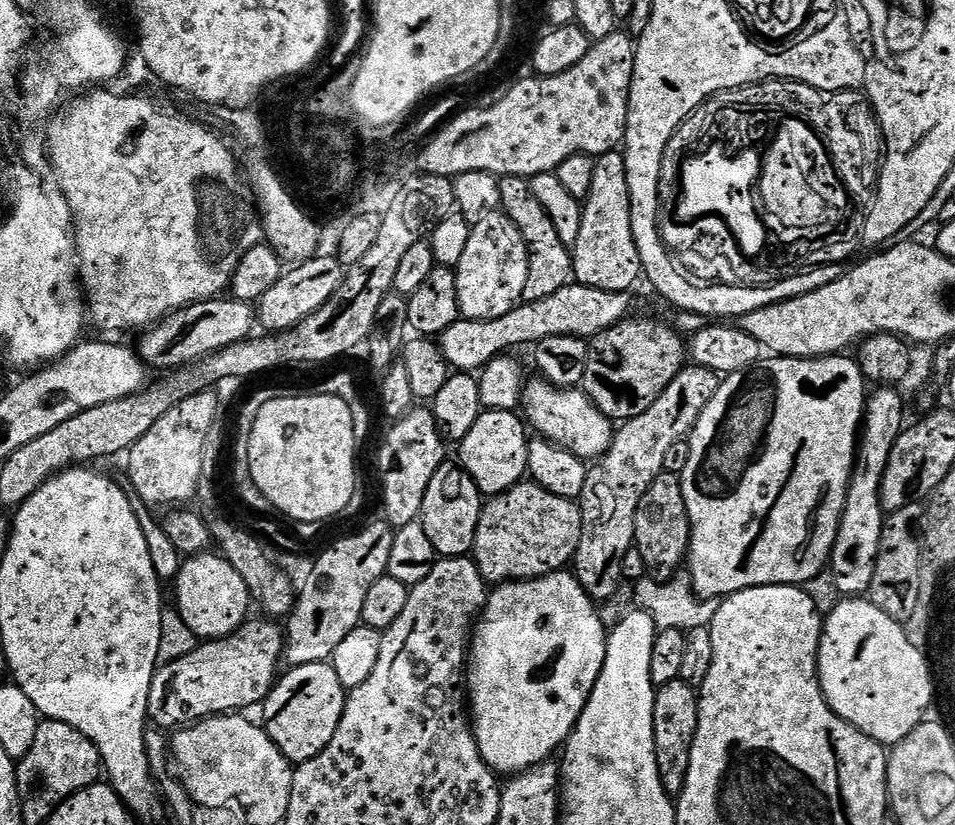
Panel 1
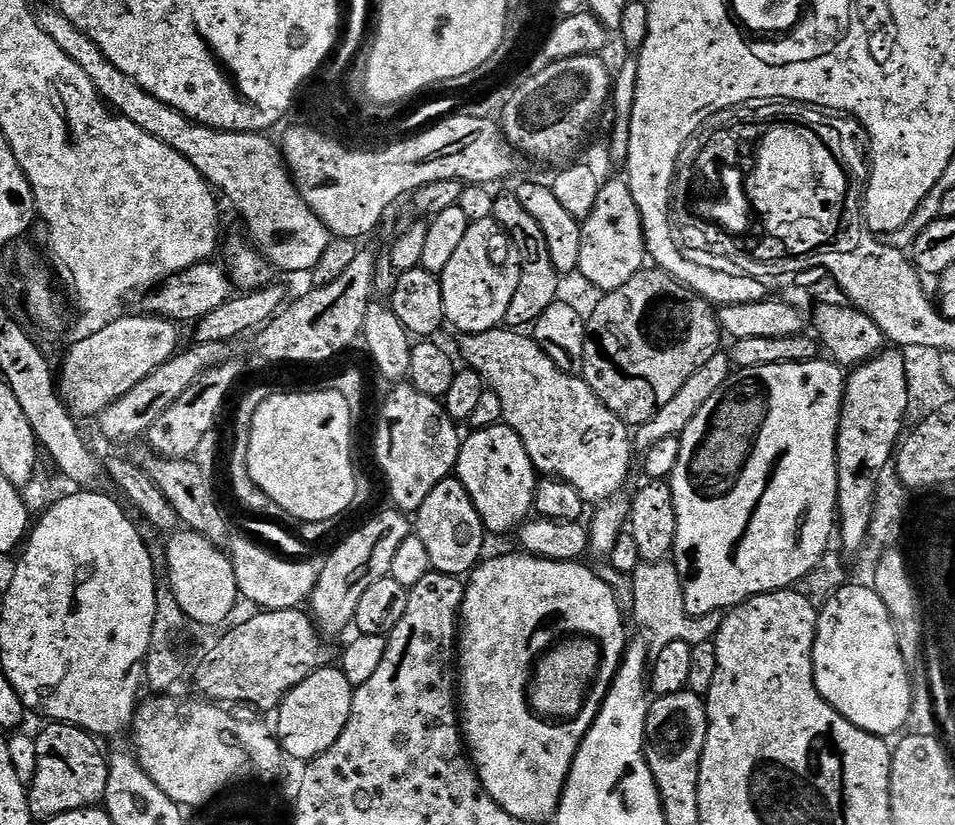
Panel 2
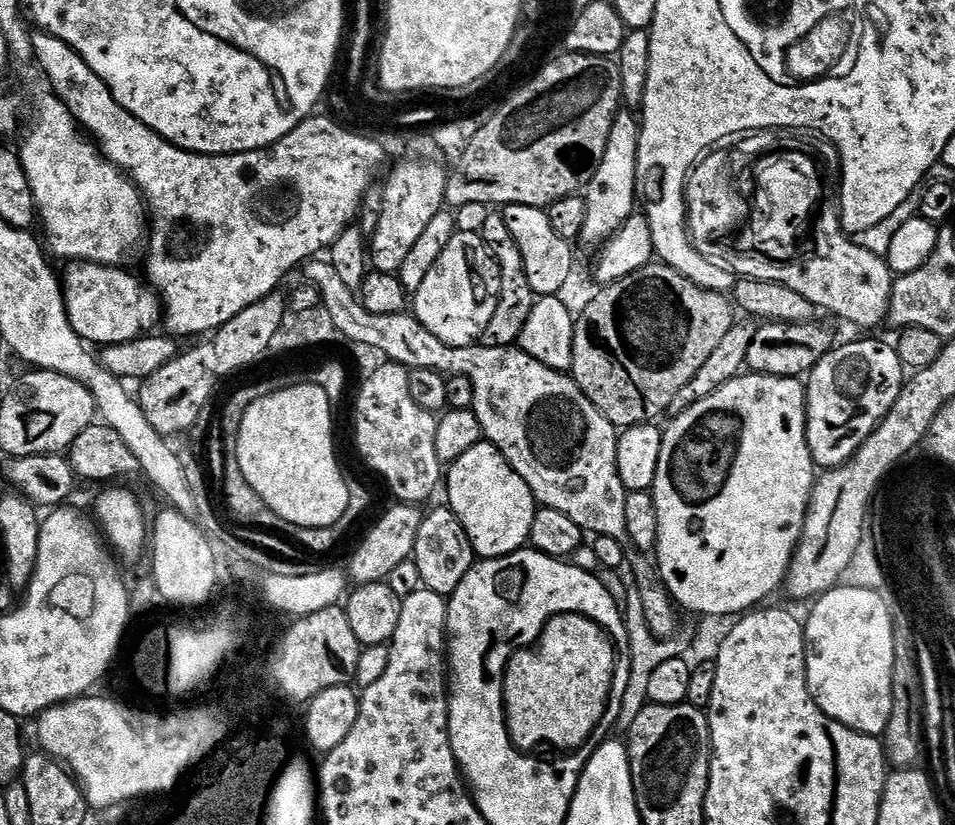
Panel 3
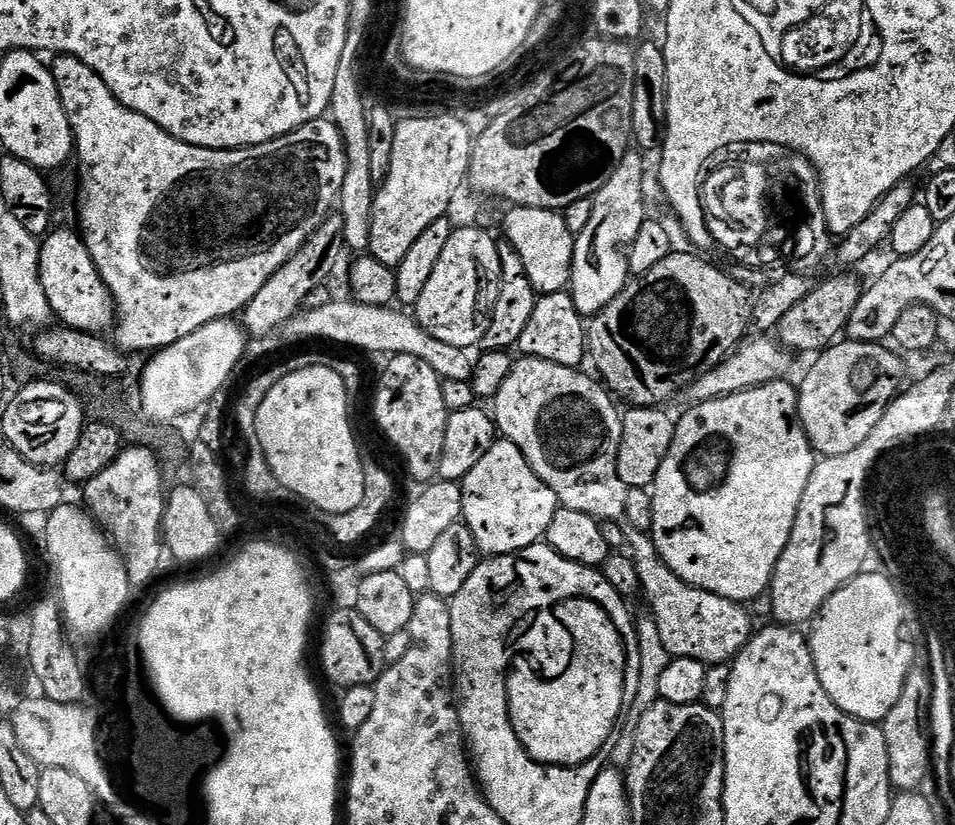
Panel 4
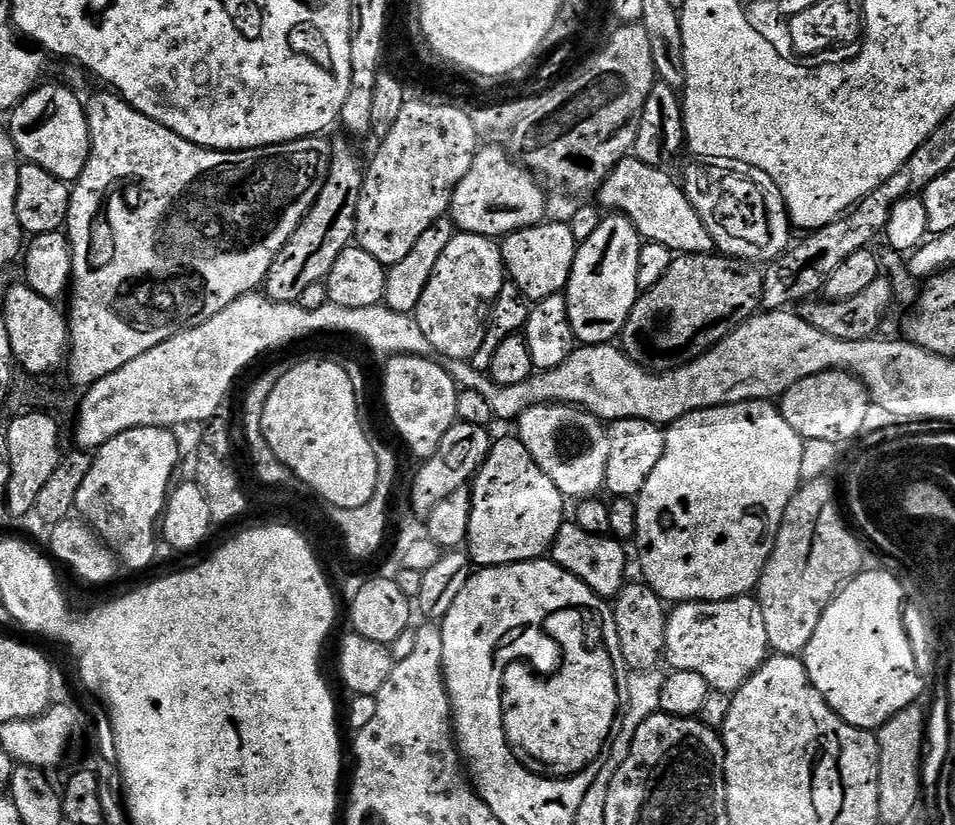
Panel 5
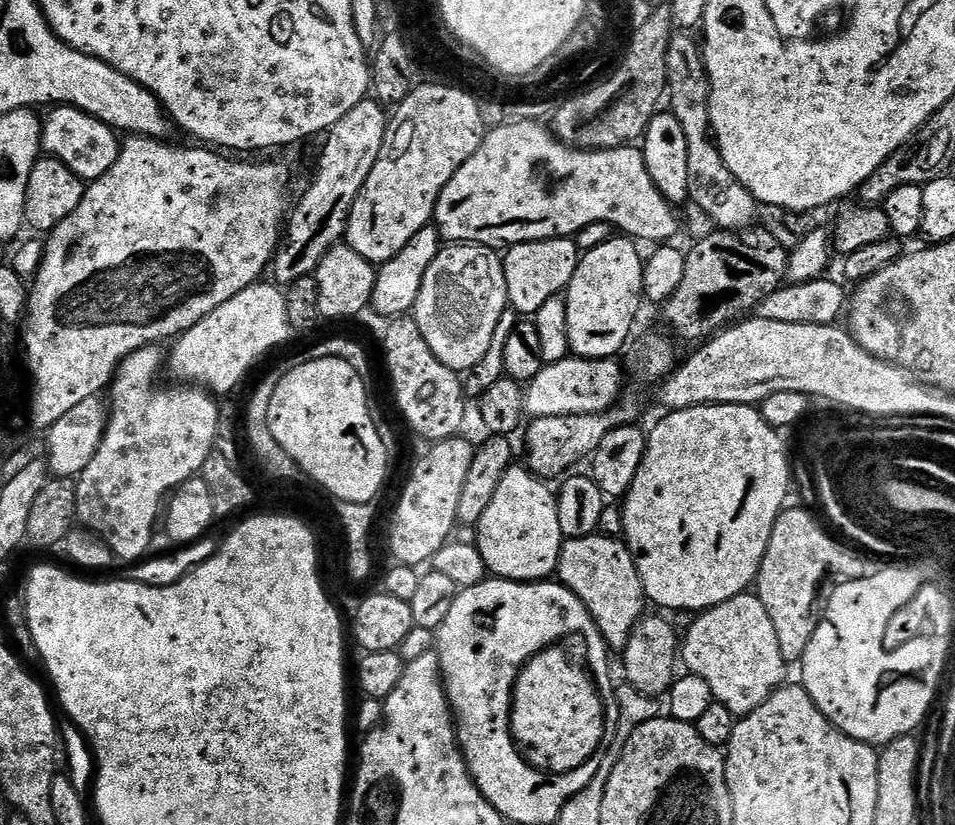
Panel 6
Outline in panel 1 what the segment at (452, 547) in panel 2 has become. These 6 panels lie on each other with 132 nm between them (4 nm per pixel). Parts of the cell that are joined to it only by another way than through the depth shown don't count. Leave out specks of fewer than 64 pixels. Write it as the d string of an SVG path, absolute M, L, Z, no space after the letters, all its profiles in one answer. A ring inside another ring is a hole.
M445 462L434 470L430 486L426 486L426 498L422 498L419 523L430 538L430 546L437 557L468 556L475 546L475 530L478 529L480 512L486 503L474 478L456 462Z

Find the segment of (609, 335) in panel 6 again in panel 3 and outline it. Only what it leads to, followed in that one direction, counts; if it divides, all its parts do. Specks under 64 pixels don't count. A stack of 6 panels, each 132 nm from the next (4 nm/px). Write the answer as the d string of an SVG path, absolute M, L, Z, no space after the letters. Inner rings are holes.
M622 110L614 122L614 130L611 131L610 142L606 148L606 158L602 158L602 166L598 166L586 189L588 214L579 239L585 240L590 247L599 249L637 211L639 162L640 120L637 113L635 116L628 110Z

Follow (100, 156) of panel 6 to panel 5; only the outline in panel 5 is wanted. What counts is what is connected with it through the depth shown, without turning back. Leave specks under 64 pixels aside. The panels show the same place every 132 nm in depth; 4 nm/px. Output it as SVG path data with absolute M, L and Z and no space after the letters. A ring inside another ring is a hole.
M44 82L12 109L10 119L12 121L7 121L6 127L12 133L16 151L27 163L42 166L42 170L65 182L80 179L92 149L88 113L83 99L79 100L70 89L60 84Z

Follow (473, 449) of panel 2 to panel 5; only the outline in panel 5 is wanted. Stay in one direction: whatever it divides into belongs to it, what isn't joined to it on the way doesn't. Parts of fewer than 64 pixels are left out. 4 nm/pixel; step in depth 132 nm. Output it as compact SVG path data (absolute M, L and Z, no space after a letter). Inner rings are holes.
M515 435L504 436L493 443L484 460L484 465L476 473L471 485L472 509L470 510L470 530L466 541L469 560L480 570L500 570L503 564L523 566L527 560L541 559L551 549L560 525L565 523L564 504L566 497L558 486L540 469L530 450Z

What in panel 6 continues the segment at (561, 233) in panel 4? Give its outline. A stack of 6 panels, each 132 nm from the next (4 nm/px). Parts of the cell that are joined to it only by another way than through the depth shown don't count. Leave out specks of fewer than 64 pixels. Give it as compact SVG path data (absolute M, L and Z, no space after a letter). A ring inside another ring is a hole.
M572 238L512 245L502 256L511 311L524 318L535 317L549 298L561 295L567 289L574 278L574 270L578 270L581 255L580 247Z

